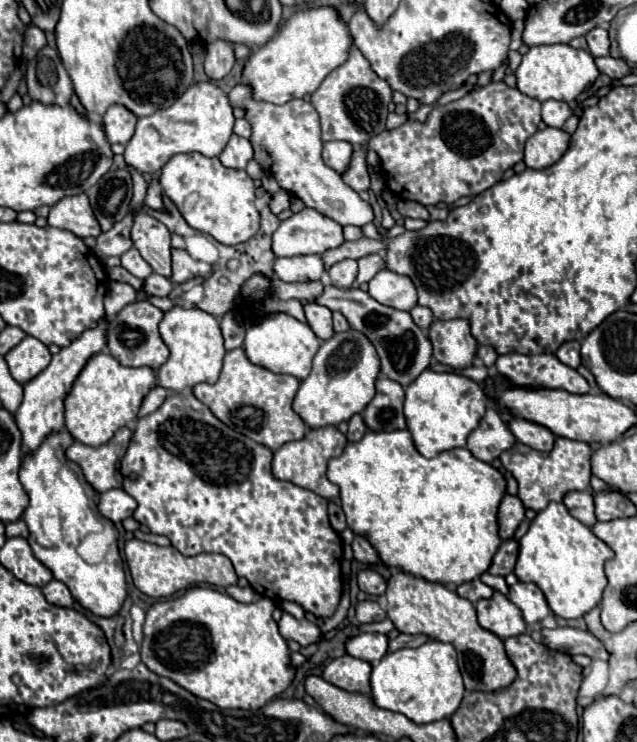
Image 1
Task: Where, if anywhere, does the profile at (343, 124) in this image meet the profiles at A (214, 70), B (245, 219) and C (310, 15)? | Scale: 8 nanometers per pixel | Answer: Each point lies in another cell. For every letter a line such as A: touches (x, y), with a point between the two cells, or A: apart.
A: apart
B: apart
C: touches (332, 70)

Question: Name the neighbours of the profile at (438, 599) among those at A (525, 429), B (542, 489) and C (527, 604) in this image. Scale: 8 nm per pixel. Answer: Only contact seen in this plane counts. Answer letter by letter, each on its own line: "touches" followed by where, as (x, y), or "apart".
A: apart
B: apart
C: apart

